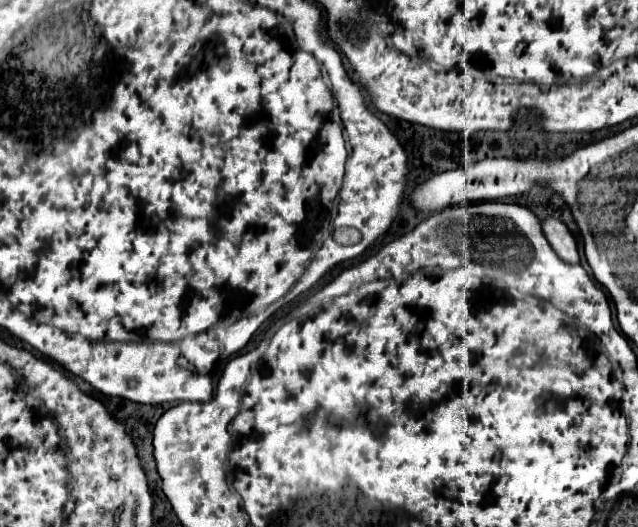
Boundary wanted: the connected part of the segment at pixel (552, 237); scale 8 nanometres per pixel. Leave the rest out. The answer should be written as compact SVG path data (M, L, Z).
M548 217L542 221L542 231L548 239L548 243L552 245L552 249L568 263L578 263L578 249L576 249L576 241L572 237L572 233L568 231L568 227L554 217Z

